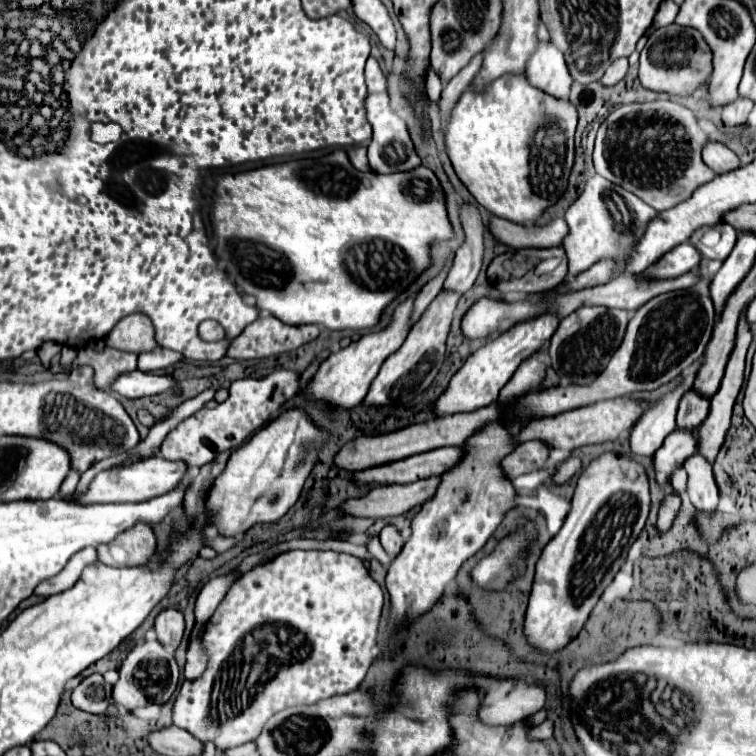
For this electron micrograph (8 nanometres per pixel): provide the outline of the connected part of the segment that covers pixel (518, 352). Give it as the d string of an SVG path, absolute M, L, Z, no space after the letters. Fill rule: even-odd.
M542 315L526 323L518 323L512 329L508 329L504 335L498 335L496 339L490 339L484 347L474 351L466 363L456 371L456 375L450 379L450 385L446 391L434 401L432 415L454 415L454 413L472 413L478 411L498 399L500 389L510 381L514 371L520 367L520 363L544 347L544 343L550 341L554 329L558 325L556 315Z

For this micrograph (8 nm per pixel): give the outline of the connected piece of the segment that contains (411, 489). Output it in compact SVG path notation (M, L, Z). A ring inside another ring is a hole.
M430 477L408 485L374 487L364 497L344 501L342 511L350 517L370 517L370 519L386 519L390 515L402 515L426 503L434 495L438 483L440 477Z

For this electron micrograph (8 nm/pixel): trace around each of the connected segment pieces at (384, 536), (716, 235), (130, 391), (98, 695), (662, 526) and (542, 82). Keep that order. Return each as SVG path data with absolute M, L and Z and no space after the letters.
M384 525L384 529L380 531L380 541L382 541L382 547L394 555L401 551L404 545L404 541L394 525Z
M721 223L698 229L695 235L688 239L688 243L694 245L704 257L724 261L730 255L730 251L734 249L736 237L738 237L738 233L734 227Z
M132 371L132 373L124 373L116 379L116 383L112 385L112 391L130 397L130 399L138 399L138 397L146 397L146 395L158 395L168 391L174 385L174 375L170 373L142 373L142 371Z
M94 673L80 681L72 691L72 705L86 713L104 713L112 699L112 687L104 681L102 675Z
M672 495L664 501L664 505L660 507L660 513L658 513L658 529L664 533L668 531L668 527L672 525L676 513L678 513L678 507L680 507L680 495Z
M552 43L538 45L536 53L528 61L526 77L534 87L548 95L556 95L558 99L568 99L572 77L564 63L564 57Z

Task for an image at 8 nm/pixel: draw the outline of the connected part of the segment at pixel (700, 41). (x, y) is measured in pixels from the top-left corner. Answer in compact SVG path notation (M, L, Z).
M668 25L656 29L640 53L638 79L642 87L670 95L692 95L700 83L706 83L712 73L712 49L700 35L700 31L680 25Z

